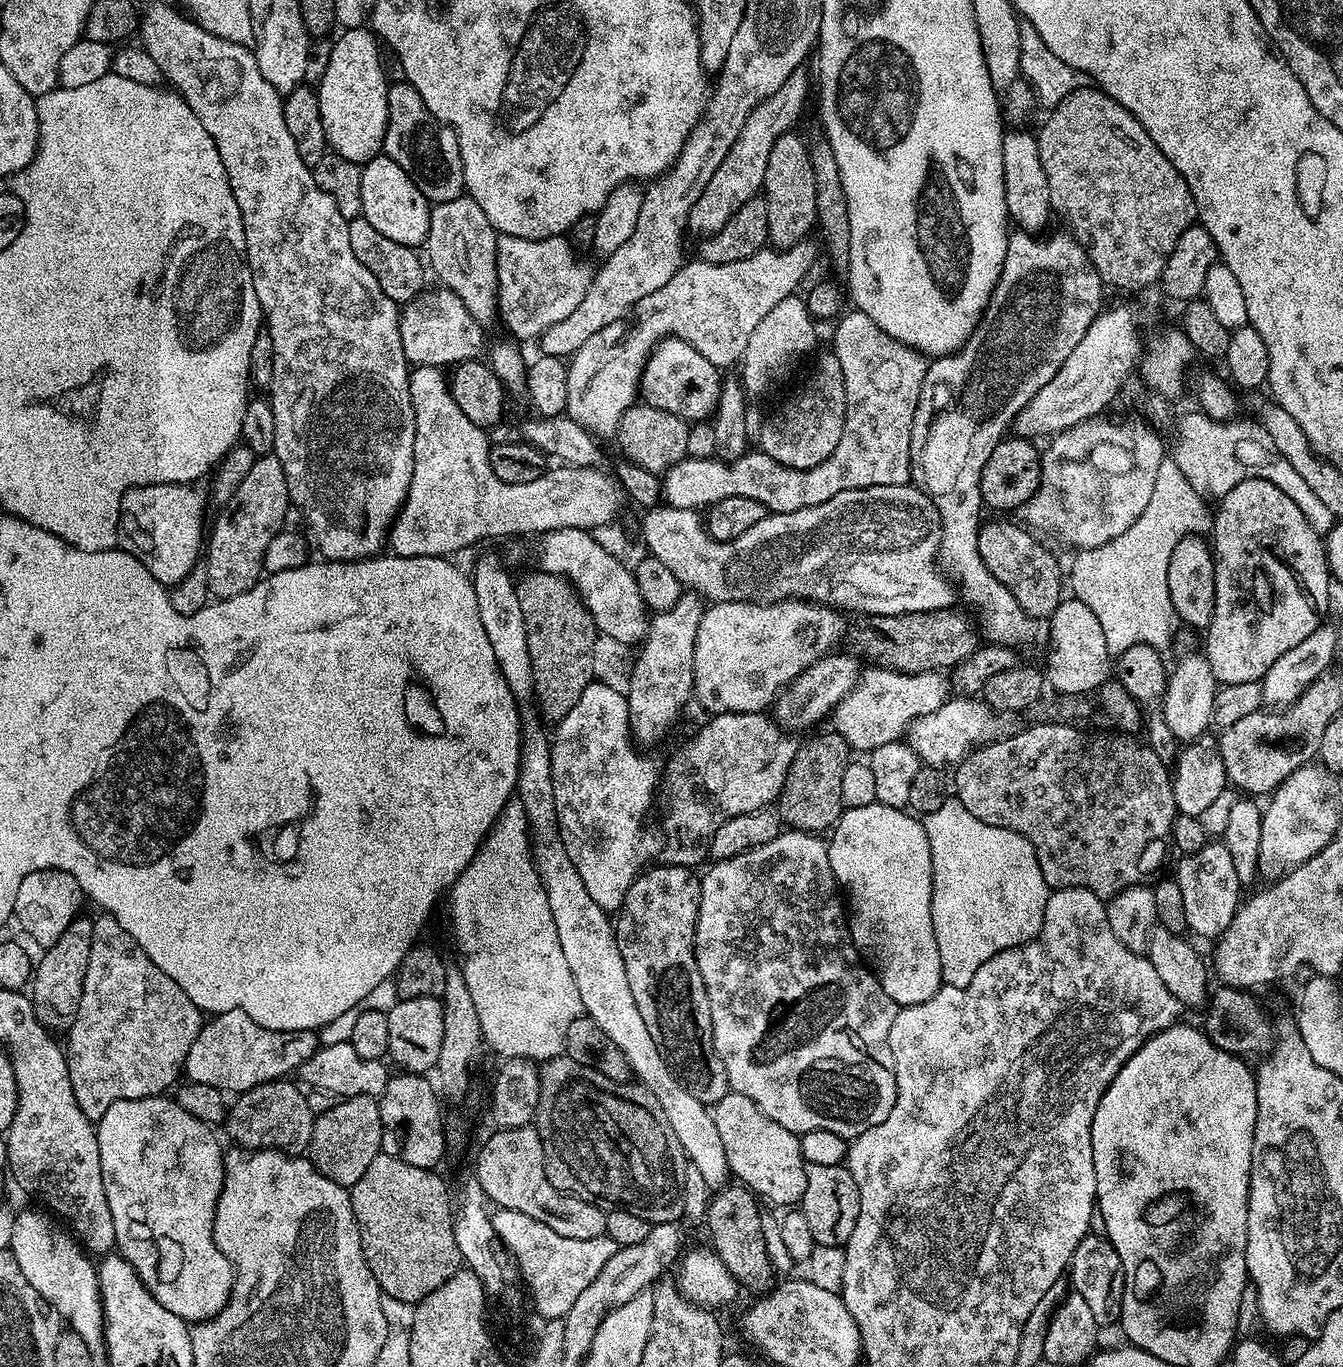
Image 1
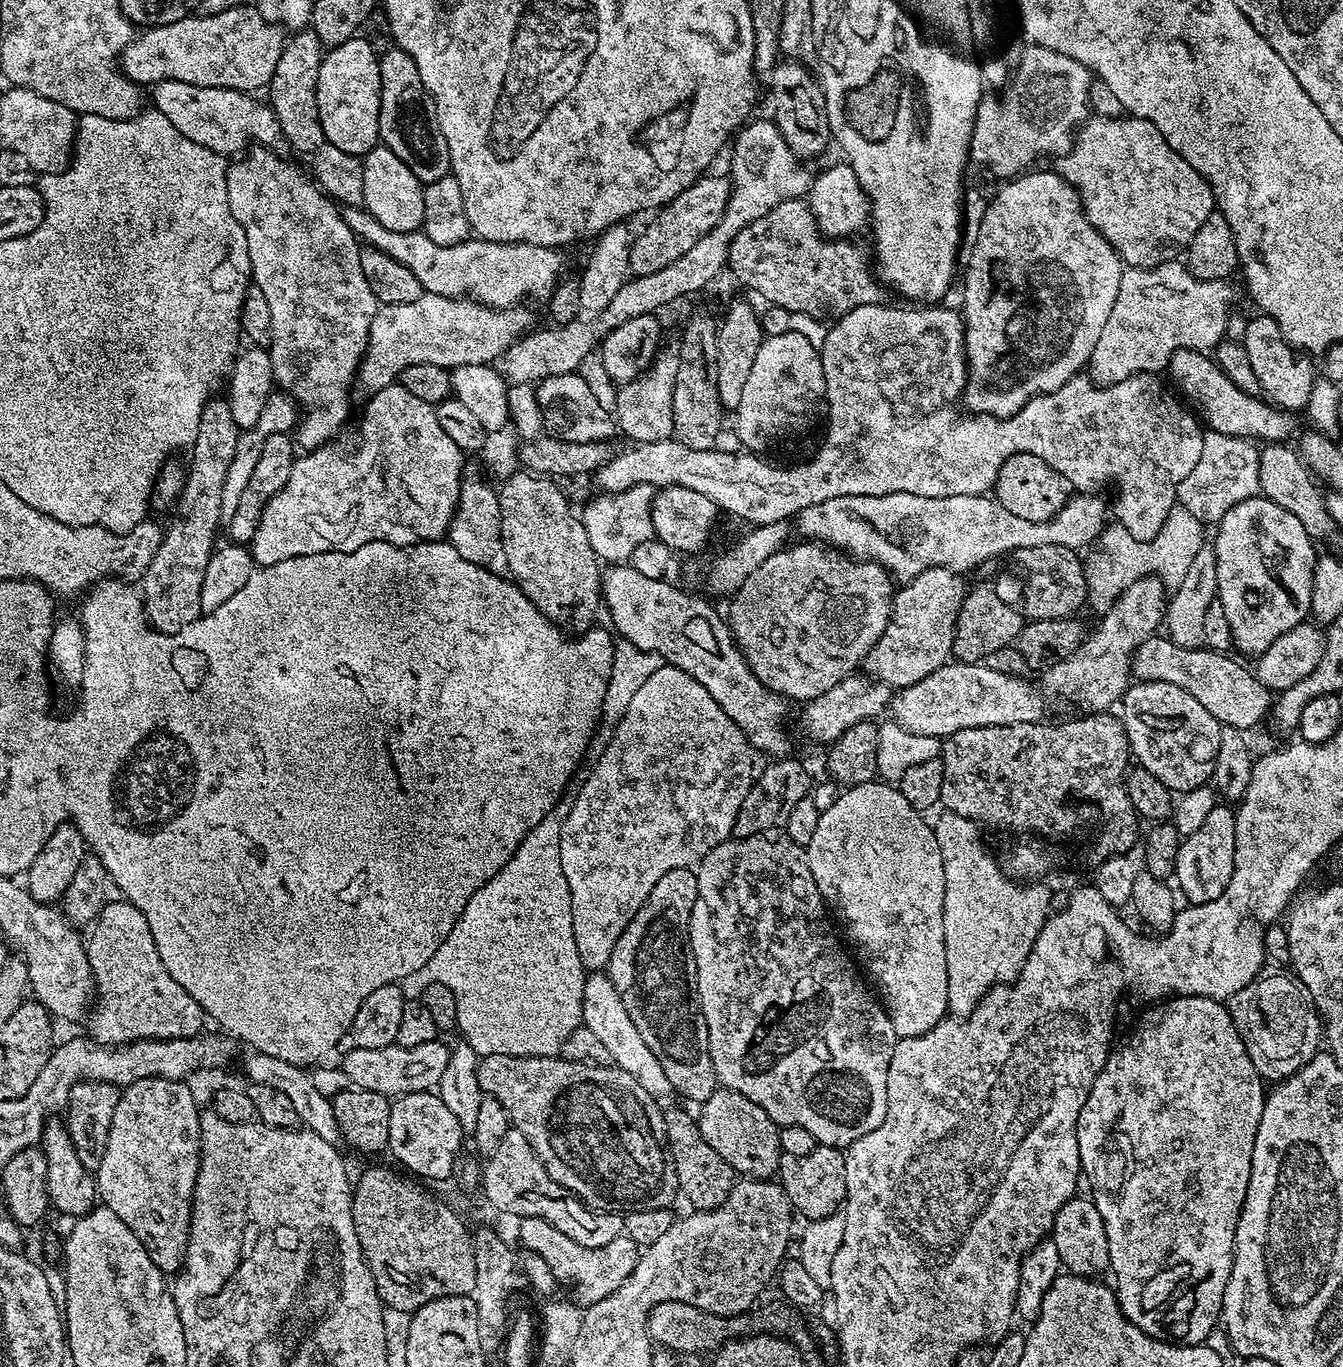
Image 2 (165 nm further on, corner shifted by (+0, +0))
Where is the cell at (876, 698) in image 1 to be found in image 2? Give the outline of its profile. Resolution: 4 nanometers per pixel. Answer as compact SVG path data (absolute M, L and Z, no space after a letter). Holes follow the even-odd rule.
M952 660L922 682L901 689L890 702L890 716L892 712L891 719L912 734L940 739L978 726L1038 722L1043 719L1044 698L1041 689L1029 682L1025 677L995 673L982 662L968 664Z

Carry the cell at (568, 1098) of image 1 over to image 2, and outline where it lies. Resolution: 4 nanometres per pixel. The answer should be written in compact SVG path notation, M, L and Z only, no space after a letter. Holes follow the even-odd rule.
M490 1054L489 1056L479 1057L476 1074L481 1093L493 1096L502 1106L502 1110L506 1110L509 1125L520 1131L525 1136L526 1142L530 1142L530 1146L537 1158L542 1162L546 1174L550 1174L550 1178L554 1182L558 1182L558 1186L570 1190L572 1195L577 1196L583 1202L585 1208L593 1212L615 1212L619 1210L621 1213L625 1213L634 1210L672 1208L675 1205L675 1200L678 1200L678 1189L674 1162L671 1161L667 1136L664 1130L664 1113L661 1106L656 1105L659 1103L653 1096L646 1094L646 1090L642 1090L642 1086L638 1086L638 1082L634 1082L634 1078L630 1078L630 1074L626 1074L626 1070L615 1066L599 1068L598 1066L566 1062L560 1059L559 1055L511 1056L510 1054Z

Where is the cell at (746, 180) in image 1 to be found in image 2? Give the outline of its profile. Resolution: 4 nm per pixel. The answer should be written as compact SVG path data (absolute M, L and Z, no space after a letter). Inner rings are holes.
M705 174L692 184L682 194L678 194L655 213L656 216L644 229L635 233L634 239L628 246L628 270L632 276L654 274L670 262L678 262L686 250L693 248L722 218L728 205L730 190L732 189L729 177L712 176Z

